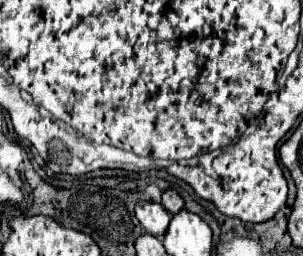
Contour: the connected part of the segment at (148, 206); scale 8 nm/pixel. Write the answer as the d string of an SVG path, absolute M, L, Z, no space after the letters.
M140 200L136 202L136 218L140 220L140 224L144 226L146 232L154 234L154 236L162 236L168 222L170 222L170 212L164 210L162 204L152 202L152 200Z

